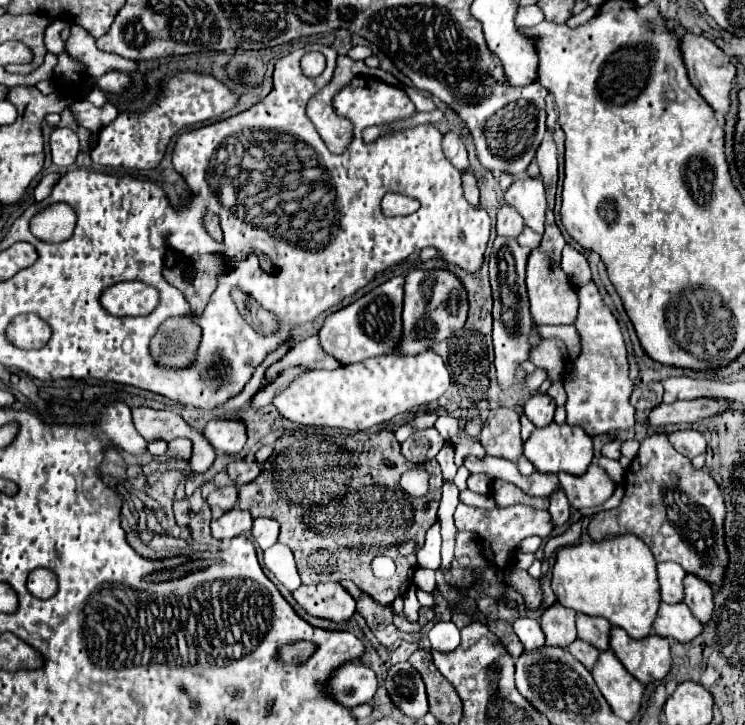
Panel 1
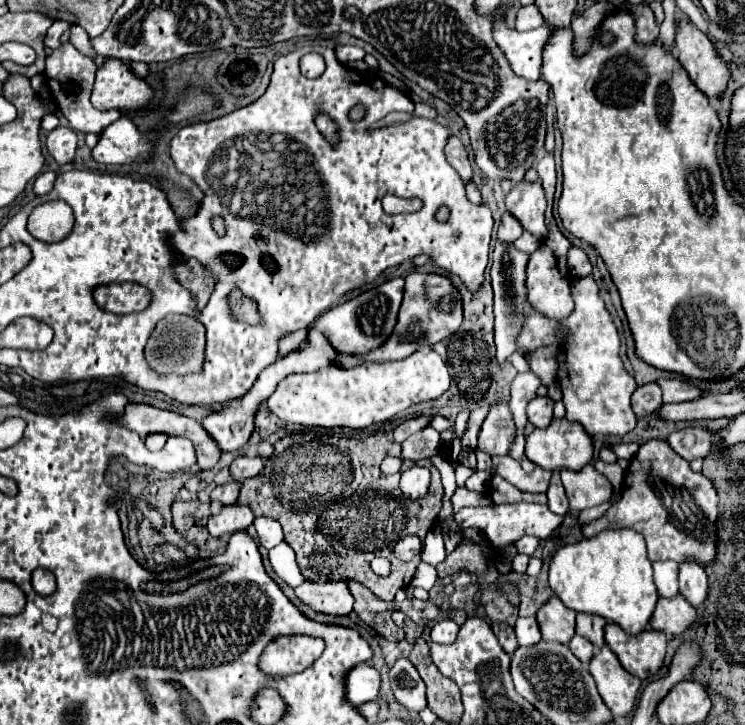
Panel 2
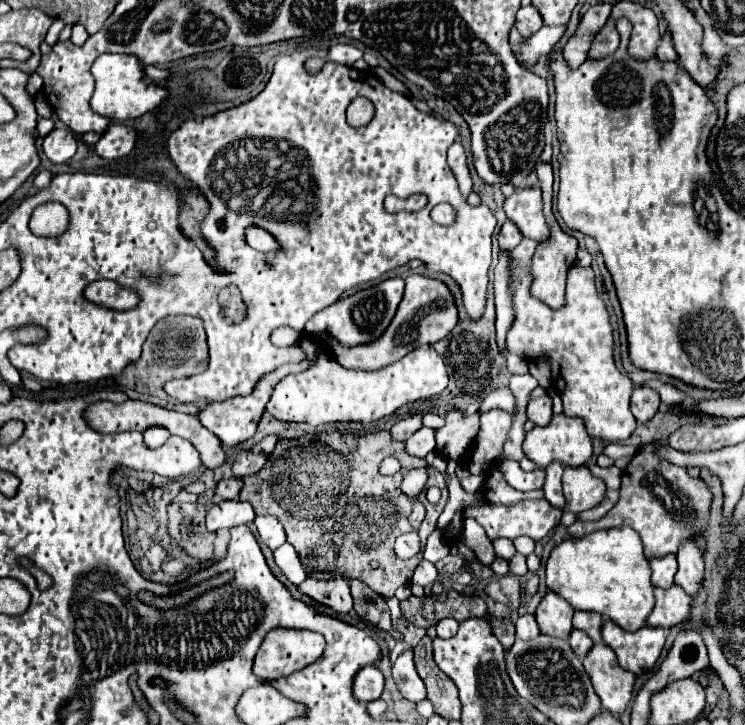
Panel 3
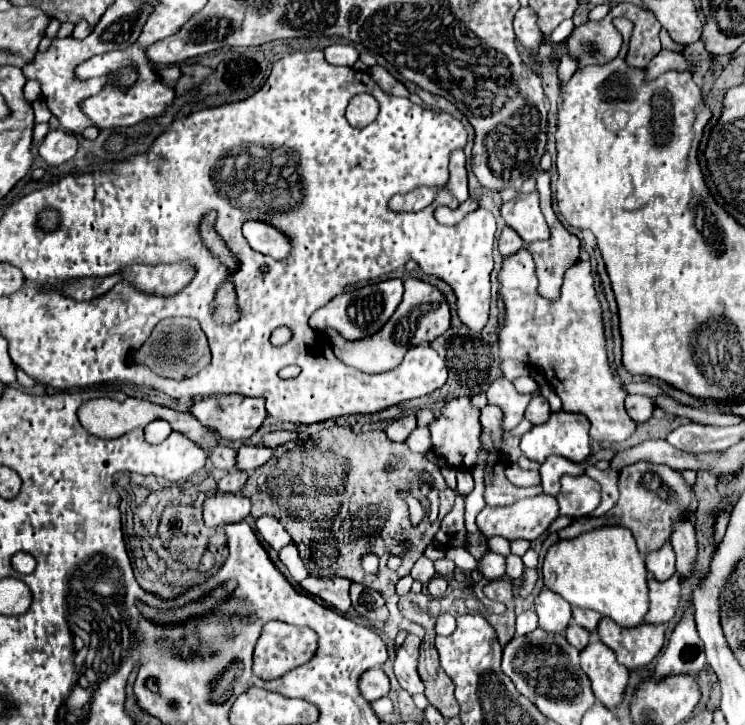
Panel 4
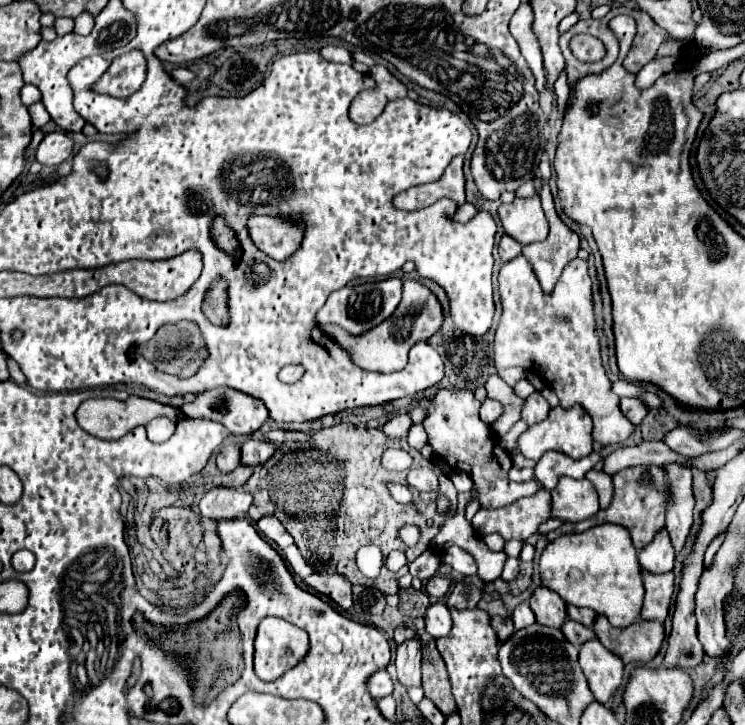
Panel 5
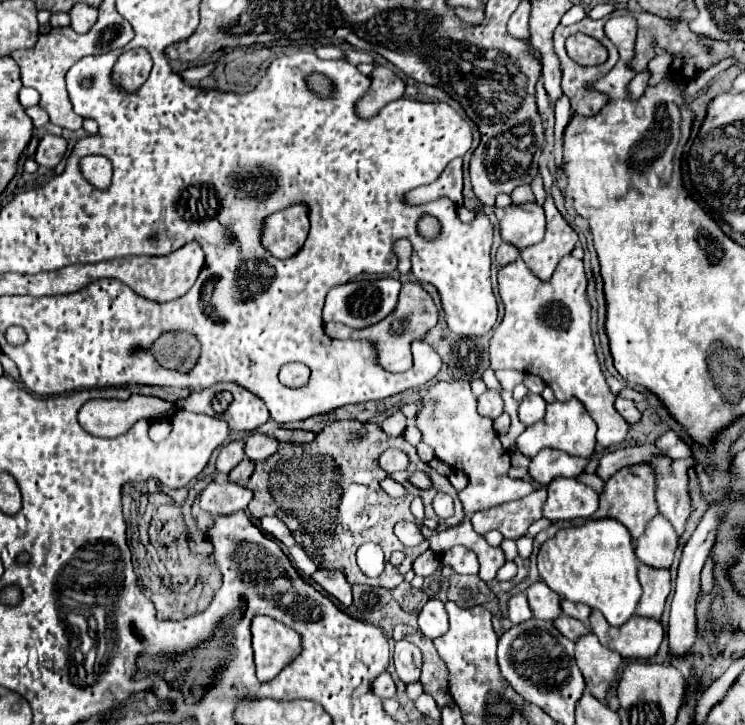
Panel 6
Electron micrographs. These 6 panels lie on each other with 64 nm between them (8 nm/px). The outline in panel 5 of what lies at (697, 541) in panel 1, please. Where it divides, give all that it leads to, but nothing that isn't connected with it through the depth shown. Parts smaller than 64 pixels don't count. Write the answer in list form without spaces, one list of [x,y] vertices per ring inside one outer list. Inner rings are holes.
[[[636,466],[616,472],[612,478],[614,478],[614,498],[610,510],[600,510],[596,516],[580,522],[565,522],[560,528],[548,534],[548,540],[556,540],[563,534],[581,533],[604,522],[614,522],[628,528],[628,532],[632,534],[632,542],[638,550],[646,548],[654,540],[654,536],[664,528],[664,514],[668,500],[668,484],[664,478],[664,470],[660,466]]]

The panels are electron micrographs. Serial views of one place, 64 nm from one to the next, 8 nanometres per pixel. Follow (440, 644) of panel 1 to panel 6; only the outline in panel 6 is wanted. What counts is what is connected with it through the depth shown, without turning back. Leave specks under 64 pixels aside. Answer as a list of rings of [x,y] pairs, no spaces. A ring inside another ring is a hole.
[[[438,598],[426,602],[426,606],[418,616],[418,626],[422,634],[426,634],[428,638],[438,638],[448,632],[448,614],[444,604]]]

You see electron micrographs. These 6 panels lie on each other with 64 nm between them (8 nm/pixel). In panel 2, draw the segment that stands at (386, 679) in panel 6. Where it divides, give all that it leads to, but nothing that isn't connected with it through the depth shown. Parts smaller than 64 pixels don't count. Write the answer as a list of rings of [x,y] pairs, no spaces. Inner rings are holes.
[[[356,664],[356,668],[346,674],[344,686],[346,700],[354,706],[360,706],[364,702],[376,700],[380,690],[380,674],[370,664]]]

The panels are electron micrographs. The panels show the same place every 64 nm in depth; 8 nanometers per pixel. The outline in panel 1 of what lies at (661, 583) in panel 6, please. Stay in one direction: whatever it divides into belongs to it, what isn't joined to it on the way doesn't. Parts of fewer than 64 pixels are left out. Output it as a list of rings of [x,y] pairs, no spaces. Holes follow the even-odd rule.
[[[660,604],[658,618],[654,622],[654,634],[662,638],[674,638],[678,642],[690,642],[700,636],[702,624],[692,616],[686,604]]]

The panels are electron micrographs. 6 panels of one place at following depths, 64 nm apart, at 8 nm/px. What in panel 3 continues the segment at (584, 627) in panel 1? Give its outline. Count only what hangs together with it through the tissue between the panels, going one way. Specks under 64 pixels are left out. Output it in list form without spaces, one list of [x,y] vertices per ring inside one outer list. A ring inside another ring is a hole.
[[[576,612],[574,614],[574,628],[584,630],[594,642],[600,642],[602,640],[602,636],[600,636],[602,624],[604,624],[604,618],[602,616],[596,616],[592,612]]]

